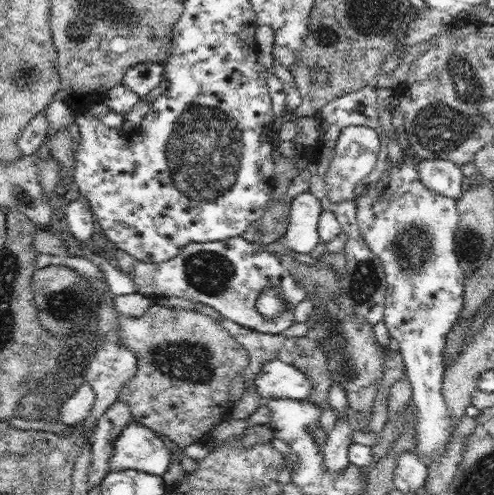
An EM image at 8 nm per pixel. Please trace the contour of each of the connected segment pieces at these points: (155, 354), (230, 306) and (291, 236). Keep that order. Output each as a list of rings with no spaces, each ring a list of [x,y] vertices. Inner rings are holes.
[[[155,302],[140,318],[117,314],[117,324],[119,318],[117,338],[135,354],[138,370],[132,380],[120,390],[118,399],[130,407],[136,422],[147,426],[156,434],[168,437],[178,448],[184,450],[228,417],[228,410],[233,408],[230,382],[243,373],[250,359],[248,351],[220,323],[195,310],[172,309]]]
[[[243,236],[223,241],[191,242],[166,262],[137,261],[129,276],[137,292],[153,300],[162,297],[189,299],[192,303],[210,306],[227,320],[255,332],[283,334],[295,324],[295,308],[302,300],[309,299],[309,294],[281,265],[280,254],[269,253],[261,245]],[[270,287],[274,287],[287,304],[287,310],[276,319],[264,319],[264,315],[256,309],[260,294]]]
[[[310,191],[295,196],[289,206],[289,223],[283,242],[294,252],[308,257],[318,246],[318,220],[323,211],[320,200]]]

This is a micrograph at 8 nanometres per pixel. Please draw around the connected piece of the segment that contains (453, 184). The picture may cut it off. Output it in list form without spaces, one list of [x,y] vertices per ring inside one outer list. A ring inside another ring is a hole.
[[[423,159],[416,164],[416,171],[422,184],[438,194],[457,201],[465,193],[462,190],[462,171],[452,161]]]

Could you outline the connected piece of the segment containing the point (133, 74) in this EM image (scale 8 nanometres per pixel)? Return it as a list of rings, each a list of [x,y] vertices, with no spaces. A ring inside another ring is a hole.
[[[142,62],[128,69],[121,83],[144,100],[151,90],[163,82],[164,76],[163,63]]]

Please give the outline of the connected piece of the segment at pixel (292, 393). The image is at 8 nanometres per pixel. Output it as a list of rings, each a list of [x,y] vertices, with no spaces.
[[[279,359],[266,362],[254,378],[260,400],[285,398],[298,399],[304,403],[314,390],[310,378]]]

